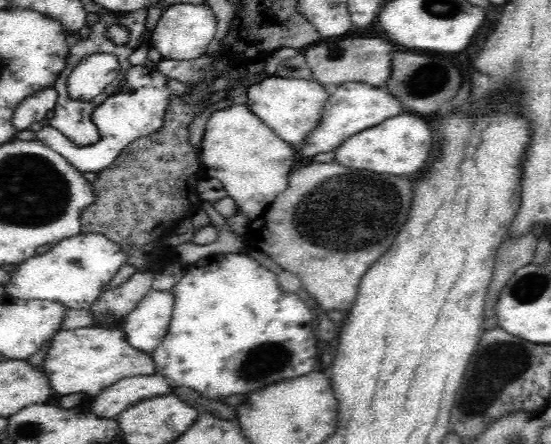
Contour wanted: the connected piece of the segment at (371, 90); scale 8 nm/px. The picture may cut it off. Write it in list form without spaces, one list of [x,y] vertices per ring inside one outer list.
[[[348,82],[329,88],[329,91],[328,100],[322,107],[318,127],[310,135],[306,135],[306,139],[302,141],[302,144],[295,146],[295,149],[300,149],[300,153],[306,155],[306,157],[334,151],[348,137],[352,137],[354,133],[360,133],[364,129],[374,127],[374,123],[382,123],[382,121],[386,121],[390,117],[396,117],[396,115],[404,113],[402,105],[394,99],[394,96],[390,96],[386,89],[376,89],[376,87],[370,87],[370,85],[364,85],[364,83],[360,82]]]

